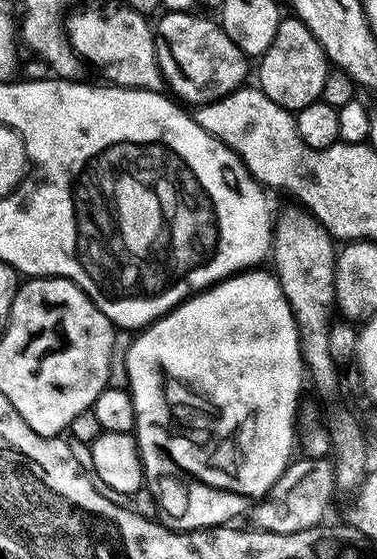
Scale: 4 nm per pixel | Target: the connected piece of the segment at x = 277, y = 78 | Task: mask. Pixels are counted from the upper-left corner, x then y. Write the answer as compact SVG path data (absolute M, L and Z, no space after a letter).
M281 17L278 32L270 48L259 55L258 62L260 62L258 89L266 96L270 96L270 100L274 100L274 104L278 104L283 110L295 112L306 108L306 104L321 101L322 84L326 84L330 63L314 32L310 32L310 28L306 28L306 24L299 18Z

